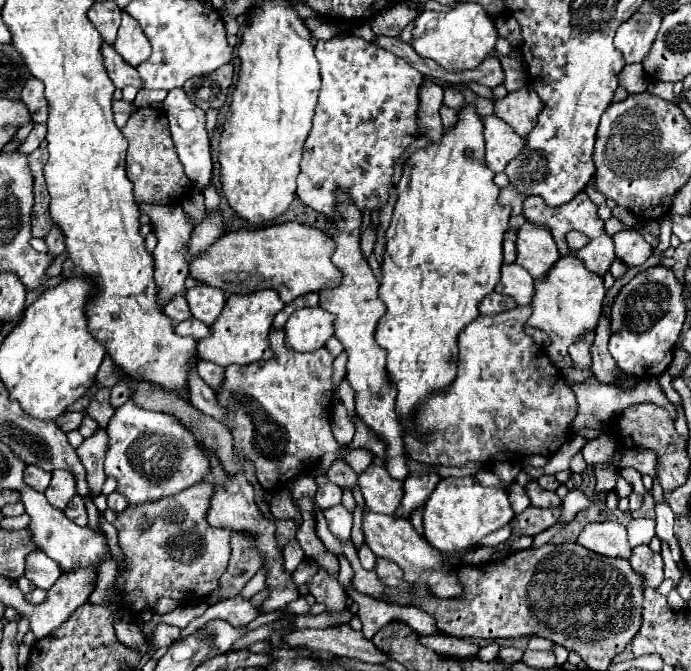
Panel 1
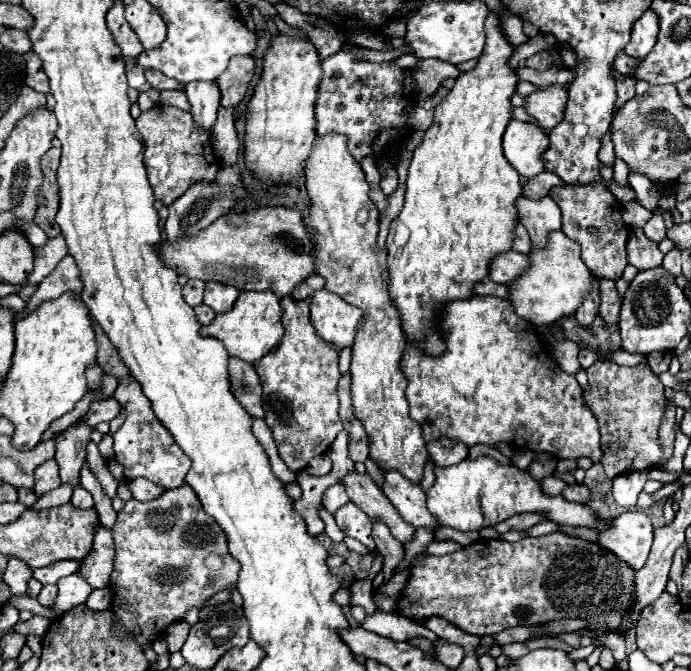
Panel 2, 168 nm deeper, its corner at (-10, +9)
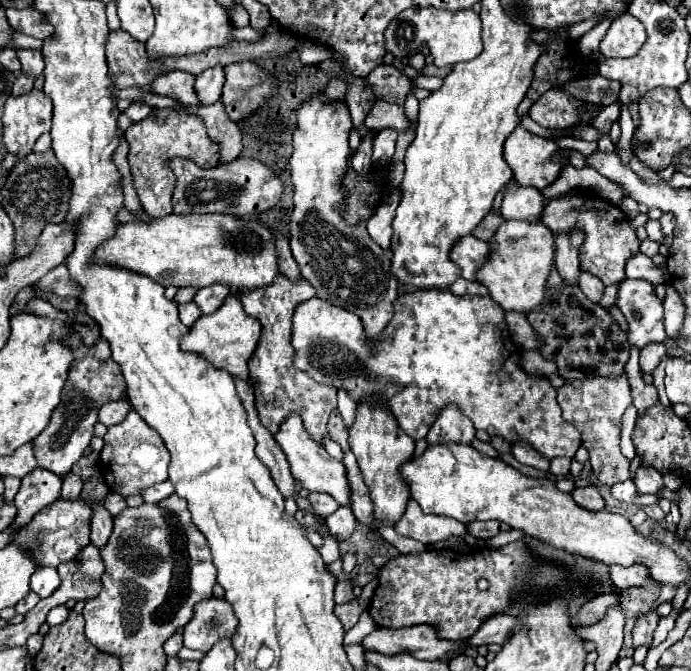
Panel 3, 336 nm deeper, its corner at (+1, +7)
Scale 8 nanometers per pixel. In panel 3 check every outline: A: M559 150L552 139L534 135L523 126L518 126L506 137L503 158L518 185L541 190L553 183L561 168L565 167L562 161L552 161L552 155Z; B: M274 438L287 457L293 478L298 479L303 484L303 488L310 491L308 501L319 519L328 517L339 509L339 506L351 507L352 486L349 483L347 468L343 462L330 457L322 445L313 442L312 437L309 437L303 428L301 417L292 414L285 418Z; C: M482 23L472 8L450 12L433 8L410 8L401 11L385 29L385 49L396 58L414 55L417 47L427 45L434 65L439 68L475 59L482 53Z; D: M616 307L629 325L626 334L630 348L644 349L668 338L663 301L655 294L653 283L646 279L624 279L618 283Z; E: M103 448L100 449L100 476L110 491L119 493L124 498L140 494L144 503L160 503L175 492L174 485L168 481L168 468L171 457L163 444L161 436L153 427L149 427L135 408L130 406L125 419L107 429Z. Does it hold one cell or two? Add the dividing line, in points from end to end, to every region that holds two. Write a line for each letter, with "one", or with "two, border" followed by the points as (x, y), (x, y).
A: one
B: two, border (310, 492), (326, 492), (339, 505)
C: one
D: one
E: two, border (167, 480), (165, 479), (146, 486), (140, 493)

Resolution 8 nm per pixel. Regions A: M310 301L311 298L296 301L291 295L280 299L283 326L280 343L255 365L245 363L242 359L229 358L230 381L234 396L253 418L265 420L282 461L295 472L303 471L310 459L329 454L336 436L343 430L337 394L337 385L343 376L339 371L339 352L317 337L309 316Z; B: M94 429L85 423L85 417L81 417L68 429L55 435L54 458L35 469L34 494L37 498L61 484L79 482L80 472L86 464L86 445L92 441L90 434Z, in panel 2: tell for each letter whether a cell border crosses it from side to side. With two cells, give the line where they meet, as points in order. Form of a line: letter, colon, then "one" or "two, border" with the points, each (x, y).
A: two, border (253, 365), (260, 382), (265, 419)
B: two, border (54, 458), (58, 465), (61, 483)

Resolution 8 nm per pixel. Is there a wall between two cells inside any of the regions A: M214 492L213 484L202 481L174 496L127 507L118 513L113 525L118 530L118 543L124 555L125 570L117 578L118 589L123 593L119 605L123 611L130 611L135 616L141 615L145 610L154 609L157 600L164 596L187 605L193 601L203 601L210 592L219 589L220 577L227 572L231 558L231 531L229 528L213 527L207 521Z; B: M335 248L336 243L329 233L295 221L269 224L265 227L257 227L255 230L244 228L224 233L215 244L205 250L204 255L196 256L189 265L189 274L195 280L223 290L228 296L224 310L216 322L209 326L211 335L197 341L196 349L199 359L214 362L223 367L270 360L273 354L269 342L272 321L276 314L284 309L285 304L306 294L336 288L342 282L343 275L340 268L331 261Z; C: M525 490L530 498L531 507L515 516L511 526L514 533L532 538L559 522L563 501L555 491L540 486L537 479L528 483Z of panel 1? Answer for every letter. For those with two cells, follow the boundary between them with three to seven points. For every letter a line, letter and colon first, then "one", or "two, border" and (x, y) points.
A: one
B: two, border (227, 295), (230, 293), (249, 293), (257, 289), (272, 287), (285, 303)
C: two, border (560, 506), (547, 508), (531, 507)

